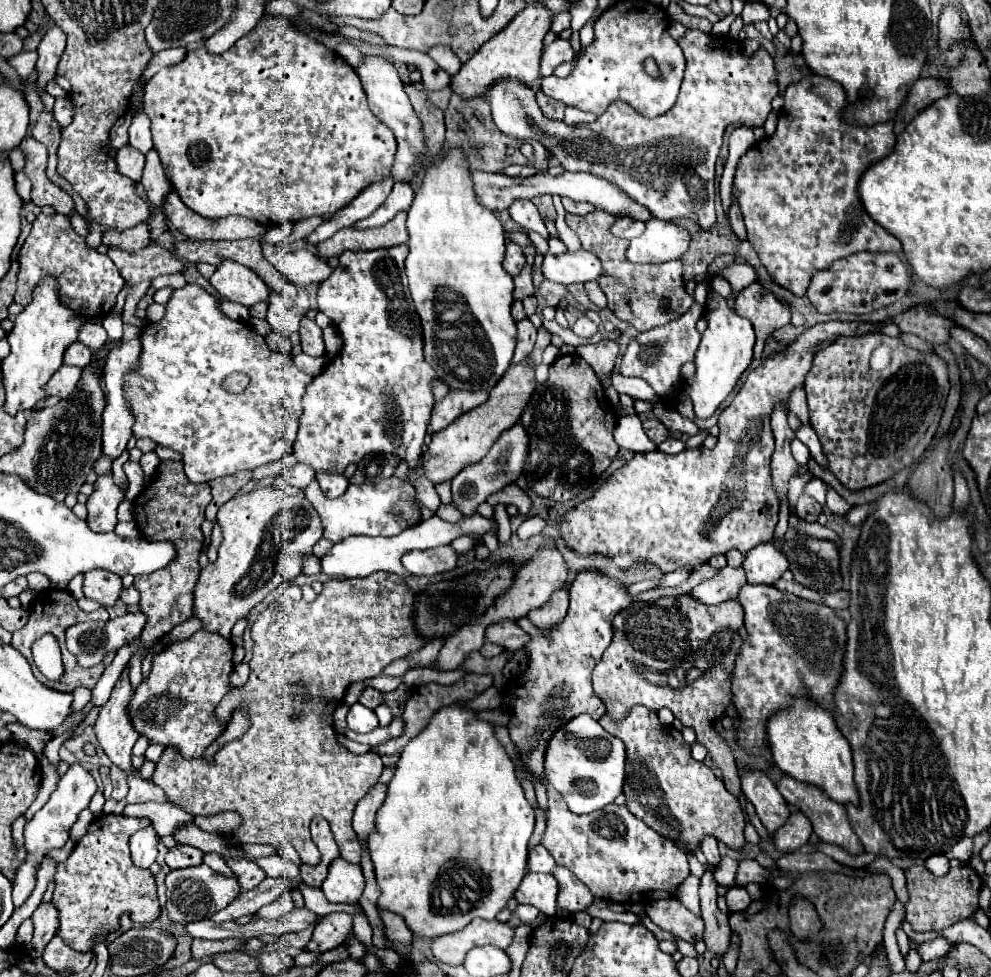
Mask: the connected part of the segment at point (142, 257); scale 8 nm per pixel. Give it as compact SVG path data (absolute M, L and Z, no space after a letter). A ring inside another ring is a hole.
M150 242L146 248L142 248L138 252L130 252L124 248L110 248L108 256L120 270L126 284L130 284L122 320L126 324L134 324L134 326L142 328L146 324L146 320L134 318L134 310L136 310L138 300L150 288L150 280L156 276L162 276L162 274L184 272L184 262L180 262L170 250L162 248L158 242Z

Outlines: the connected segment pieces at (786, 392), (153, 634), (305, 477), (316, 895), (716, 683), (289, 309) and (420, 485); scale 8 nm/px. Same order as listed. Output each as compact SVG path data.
M824 322L804 330L796 342L788 344L780 352L772 352L758 368L748 374L732 404L722 410L718 420L720 436L712 450L698 446L686 448L676 456L668 456L660 450L634 454L634 458L612 472L590 498L578 502L574 508L562 514L558 530L568 548L576 554L604 554L612 558L620 570L630 570L638 562L644 562L654 564L660 572L668 574L678 568L696 572L712 556L726 554L732 548L746 554L762 542L772 542L772 534L778 524L778 498L770 484L770 456L774 452L770 416L778 404L788 402L794 388L804 384L818 350L828 348L843 335L863 336L874 332L878 332L878 329L871 322Z
M160 462L156 476L142 488L140 496L134 500L136 524L142 536L148 540L170 540L178 548L178 560L174 560L170 568L151 574L140 574L134 578L134 586L140 590L140 610L148 618L140 634L140 654L144 654L150 646L160 642L164 634L168 634L174 626L192 618L192 590L194 582L198 582L198 556L204 542L200 524L204 520L204 510L210 504L210 500L210 486L192 484L182 470L182 462Z
M296 464L290 472L282 474L290 486L294 488L306 488L310 484L310 480L314 478L314 470L306 468L306 464Z
M300 884L300 890L302 890L302 894L304 894L304 900L306 900L306 908L310 908L312 912L316 912L316 914L320 914L320 916L326 916L326 914L330 914L330 912L346 912L346 914L350 914L350 916L354 916L356 912L362 912L362 908L360 908L360 904L332 904L332 902L328 902L326 900L326 896L324 896L324 892L318 888L308 888L308 886L304 886L304 884Z
M686 594L670 598L658 598L654 602L634 602L614 618L614 638L602 660L596 664L592 682L594 692L606 704L606 712L614 720L622 720L630 712L632 706L642 704L654 712L660 708L668 708L674 716L684 724L696 730L698 742L706 746L714 758L714 766L718 766L724 774L724 784L730 794L740 796L740 778L726 742L714 732L714 722L724 716L724 710L730 704L730 672L734 668L736 652L742 646L742 606L736 600L722 602L716 606L694 604Z
M270 292L266 320L272 326L272 332L278 332L282 336L290 336L292 332L298 332L298 324L302 316L306 316L306 312L308 312L308 294L306 298L298 298L290 306L288 298L278 296L276 292Z
M420 476L420 478L412 480L412 486L416 490L416 500L420 504L424 504L428 510L436 512L438 506L440 506L440 498L438 498L438 494L434 490L434 484L430 480L426 480L424 476Z

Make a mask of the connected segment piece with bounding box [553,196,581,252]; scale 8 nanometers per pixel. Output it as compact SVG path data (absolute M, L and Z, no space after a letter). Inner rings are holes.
M553 196L553 203L557 213L555 226L559 234L559 239L565 244L568 251L578 251L581 249L581 243L578 236L565 223L566 211L562 205L560 196Z

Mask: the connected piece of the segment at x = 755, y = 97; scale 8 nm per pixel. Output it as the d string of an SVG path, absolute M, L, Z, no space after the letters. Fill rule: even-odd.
M686 30L684 36L678 40L684 56L686 56L686 74L678 94L676 104L658 118L644 118L638 114L632 106L626 102L614 102L610 104L608 112L604 112L592 126L580 124L580 126L566 126L564 122L548 120L538 102L534 92L518 82L518 80L500 80L490 88L490 92L484 96L492 106L492 118L496 126L510 138L536 138L542 142L542 146L558 158L564 170L570 172L590 172L596 176L602 176L614 184L618 184L628 196L634 196L638 204L646 204L650 212L654 212L656 218L662 220L676 220L676 218L690 218L694 220L702 230L712 230L716 224L716 212L714 212L714 166L718 160L718 152L722 146L722 136L728 126L738 126L748 122L750 126L762 126L766 116L772 110L772 100L778 96L778 84L776 84L776 70L772 56L760 46L752 56L744 54L744 46L740 40L732 36L714 36L700 30ZM704 78L704 94L700 96L700 80ZM670 138L670 144L656 144L658 140Z

